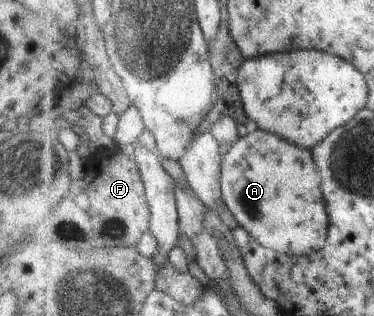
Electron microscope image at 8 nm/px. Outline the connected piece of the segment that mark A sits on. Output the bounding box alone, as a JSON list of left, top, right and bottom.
[223,127,331,257]

